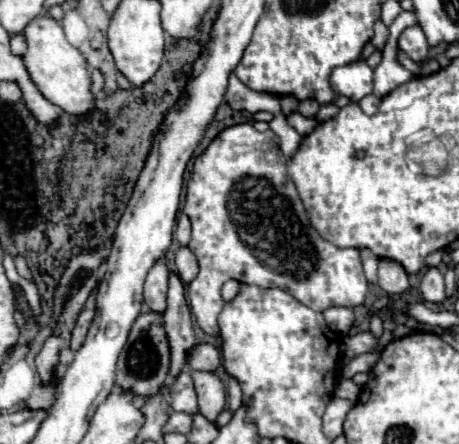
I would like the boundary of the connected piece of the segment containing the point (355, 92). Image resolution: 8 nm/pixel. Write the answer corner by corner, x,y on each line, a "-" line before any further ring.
364,60
334,68
330,84
334,92
348,96
354,102
360,102
366,94
372,92
372,68

